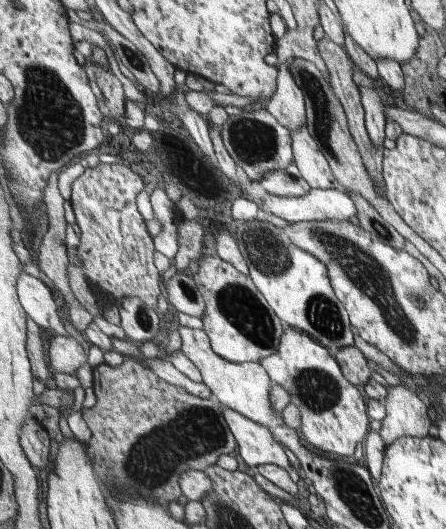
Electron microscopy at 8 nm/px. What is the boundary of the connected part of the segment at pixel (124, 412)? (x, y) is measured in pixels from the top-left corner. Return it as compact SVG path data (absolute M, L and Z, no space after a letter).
M126 356L119 366L112 367L102 363L93 367L93 383L93 389L97 399L96 404L93 407L82 410L82 417L93 434L86 445L88 447L88 455L90 455L92 463L94 463L97 477L104 485L104 488L107 488L111 492L109 493L110 495L122 495L119 492L124 492L124 495L134 495L134 497L140 497L140 499L142 497L144 499L158 499L164 503L175 501L178 497L184 496L182 487L180 487L180 479L183 477L183 473L187 473L191 469L205 471L205 469L216 465L216 462L222 456L234 454L236 447L238 447L235 436L224 418L224 404L215 398L197 396L187 389L178 387L176 384L168 383L168 381L160 377L155 371L152 371L140 359Z

